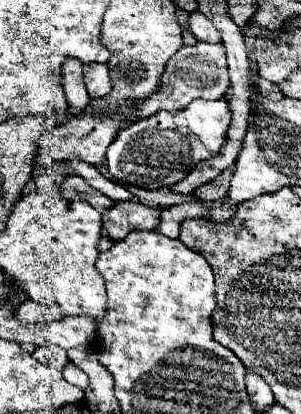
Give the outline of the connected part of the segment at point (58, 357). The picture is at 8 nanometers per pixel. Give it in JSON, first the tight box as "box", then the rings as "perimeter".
{"box":[32,345,68,371],"perimeter":[[[50,345],[50,347],[36,347],[34,353],[32,353],[34,359],[38,359],[40,363],[44,365],[50,365],[52,369],[58,369],[62,371],[62,367],[68,363],[68,357],[66,357],[66,349],[58,347],[58,345]]]}

